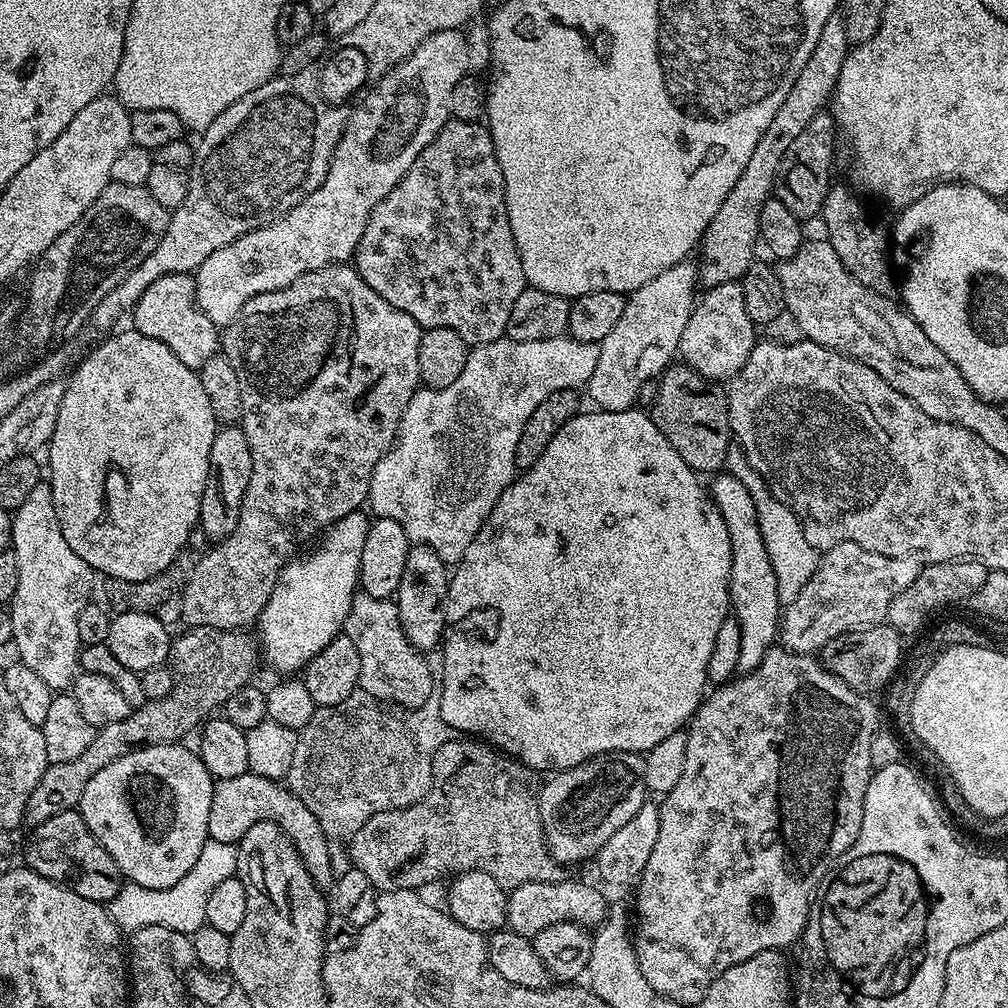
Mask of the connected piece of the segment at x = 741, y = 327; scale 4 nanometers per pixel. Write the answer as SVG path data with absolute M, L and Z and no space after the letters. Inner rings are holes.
M734 280L722 282L707 289L693 308L690 322L686 322L686 330L682 330L678 356L707 380L727 382L742 370L742 366L746 366L746 358L750 358L750 350L758 339L756 332L757 325L753 324L750 314L746 314L740 283Z

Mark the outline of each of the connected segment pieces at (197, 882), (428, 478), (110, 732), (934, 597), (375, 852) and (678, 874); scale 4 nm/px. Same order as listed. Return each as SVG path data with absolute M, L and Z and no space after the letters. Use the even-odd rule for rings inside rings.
M207 840L202 846L202 854L198 854L198 862L194 862L190 871L179 882L174 882L174 886L154 890L131 882L125 883L118 894L107 901L108 913L124 934L142 930L142 926L170 926L172 932L185 934L197 932L206 922L206 902L210 899L210 894L220 883L226 882L226 878L237 875L237 866L237 845Z
M567 334L538 342L518 342L501 338L489 344L475 345L469 351L466 366L462 366L462 374L458 374L455 382L450 382L450 386L445 388L418 390L414 394L414 398L410 398L400 419L400 429L395 442L392 443L392 449L380 459L378 466L374 466L374 474L370 478L370 490L366 501L371 515L376 518L390 518L394 522L398 522L398 526L402 526L402 530L406 530L412 544L430 546L430 550L434 550L438 554L438 558L442 558L445 564L455 565L466 554L466 546L470 546L470 542L474 542L474 534L478 534L478 530L482 530L486 518L490 518L498 498L502 498L505 488L509 488L518 475L516 451L518 450L518 438L522 434L522 426L526 426L526 418L530 418L530 414L534 414L534 409L545 398L550 398L550 394L554 394L554 390L579 389L581 386L587 385L590 374L594 374L594 365L598 363L599 353L599 344L578 342Z
M194 628L184 630L170 644L170 667L176 677L174 690L161 700L150 700L140 708L134 708L122 722L110 722L110 726L99 729L93 741L78 758L70 762L49 764L41 781L34 787L26 802L24 821L29 829L54 818L54 814L71 812L77 807L94 774L102 766L110 766L118 758L130 754L145 744L174 744L183 741L187 732L195 733L202 722L207 721L215 710L223 709L230 695L251 681L251 676L260 662L259 645L251 633L217 628Z
M937 560L921 567L918 578L914 578L914 582L910 582L910 586L906 586L906 590L899 594L899 599L890 604L887 623L891 624L895 632L915 637L922 618L929 609L951 606L959 600L971 601L972 595L981 588L982 582L986 582L989 571L985 564L977 560Z
M456 738L460 740L445 739L444 743L438 746L436 757L432 763L432 788L417 804L411 804L398 810L386 810L382 814L374 814L353 834L351 840L347 841L348 856L351 867L357 868L366 874L377 893L393 892L394 890L423 889L423 884L432 884L439 876L444 876L447 872L459 874L461 872L485 872L494 878L494 882L501 884L506 890L511 890L522 886L526 882L562 882L566 879L565 865L560 864L550 854L550 850L544 841L544 827L540 817L540 789L541 785L536 784L537 773L533 769L527 768L520 760L512 756L506 756L498 748L493 748L491 744L479 738Z
M783 646L772 647L753 672L745 672L727 684L713 687L701 700L696 715L686 728L686 763L674 790L667 792L659 801L658 842L654 842L650 862L646 862L646 870L640 875L635 889L634 908L640 914L640 929L634 932L636 957L646 982L650 982L657 997L673 999L681 1006L694 1006L730 966L746 962L754 958L754 954L762 954L766 950L785 950L791 944L793 947L804 935L808 912L821 878L858 838L858 830L862 826L864 795L874 771L870 762L870 742L874 742L882 724L880 712L872 700L875 699L863 692L855 692L846 686L846 682L830 674L830 670L826 670L815 655L792 652Z

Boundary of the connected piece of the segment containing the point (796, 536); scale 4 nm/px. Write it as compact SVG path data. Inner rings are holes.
M739 447L729 448L726 468L731 475L739 478L746 490L750 490L750 498L754 498L758 510L758 528L762 530L762 542L766 542L766 554L770 554L770 562L774 566L774 578L778 578L778 594L781 601L798 598L802 586L806 586L806 582L810 582L814 574L818 563L818 549L806 542L800 519L769 492L767 484L749 466Z

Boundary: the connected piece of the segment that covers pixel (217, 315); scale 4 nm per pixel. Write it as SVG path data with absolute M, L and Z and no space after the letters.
M459 28L430 34L402 62L389 68L385 76L377 79L363 93L364 101L351 109L322 186L314 190L314 194L302 198L302 202L298 202L298 206L291 208L282 218L258 230L250 230L250 234L242 234L242 238L230 242L230 246L222 246L222 250L214 250L214 254L202 262L202 266L194 273L195 298L196 305L202 314L206 314L206 318L210 318L210 322L217 326L232 324L250 298L282 290L302 274L310 274L328 264L342 264L355 257L362 230L366 230L366 222L374 206L378 206L378 202L382 202L382 198L386 198L386 194L398 186L406 170L414 166L418 154L422 154L430 142L434 142L442 126L452 116L450 98L454 94L454 86L458 86L458 82L462 82L462 78L470 72L468 44L464 41L464 34Z

